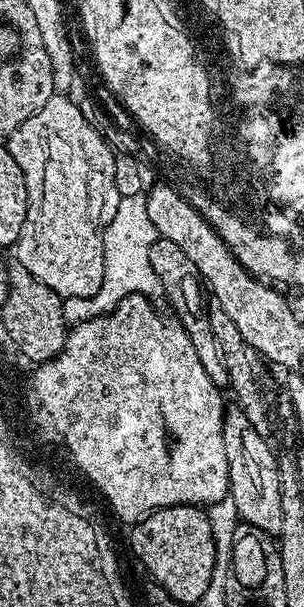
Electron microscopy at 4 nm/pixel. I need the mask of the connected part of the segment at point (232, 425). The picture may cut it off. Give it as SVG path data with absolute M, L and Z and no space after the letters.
M229 406L225 409L223 418L223 442L227 450L227 470L229 471L229 495L228 499L235 502L238 517L248 527L258 528L270 534L280 533L283 526L283 498L281 497L281 466L279 456L273 453L273 448L266 436L259 434L255 426L251 426L250 419L241 407Z

